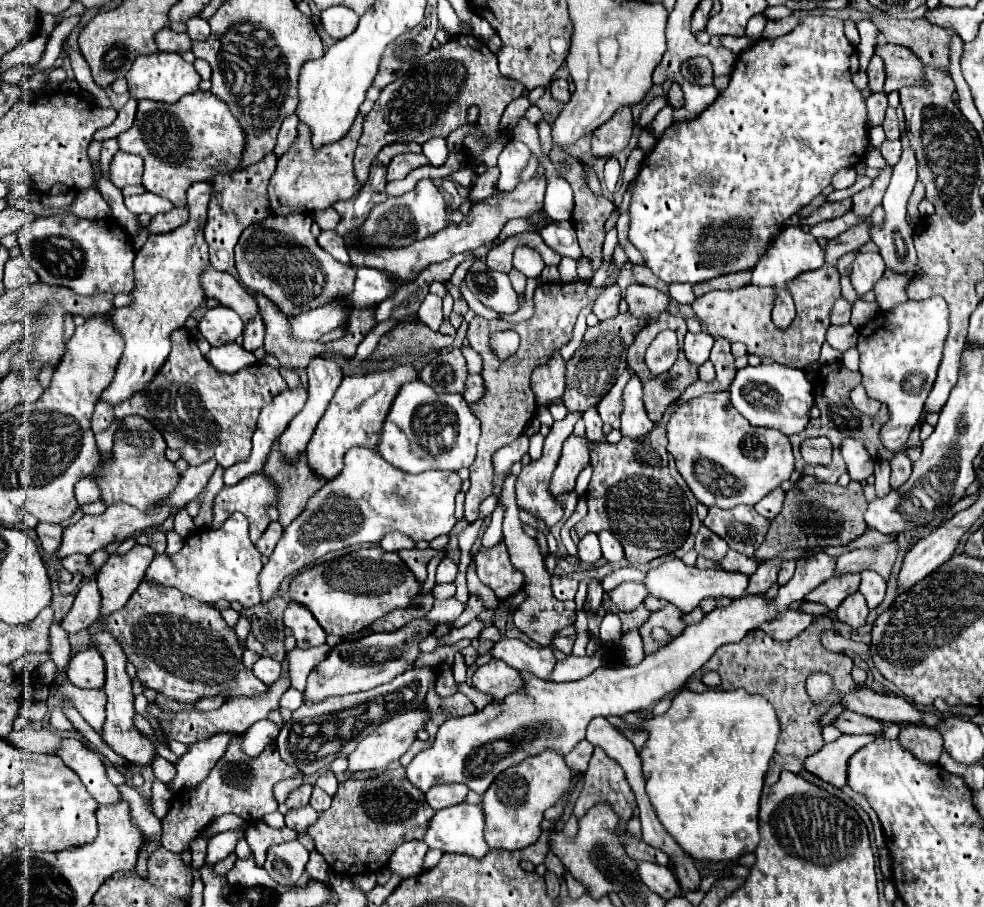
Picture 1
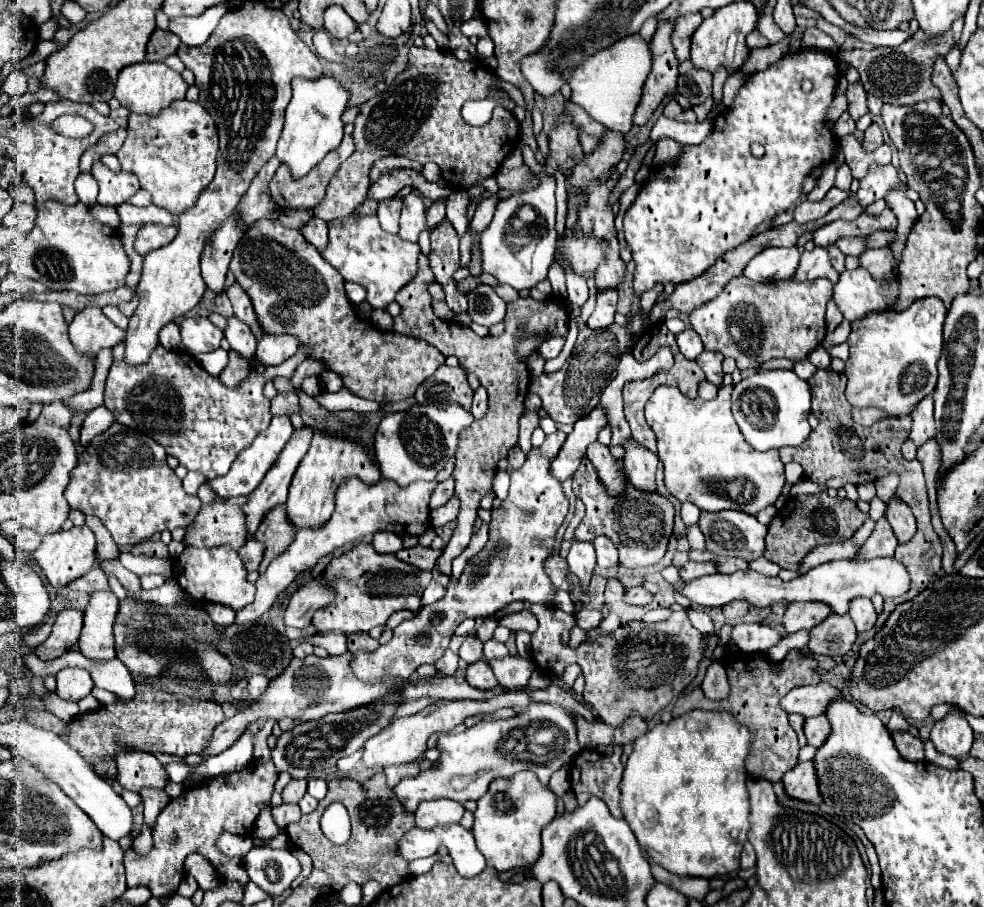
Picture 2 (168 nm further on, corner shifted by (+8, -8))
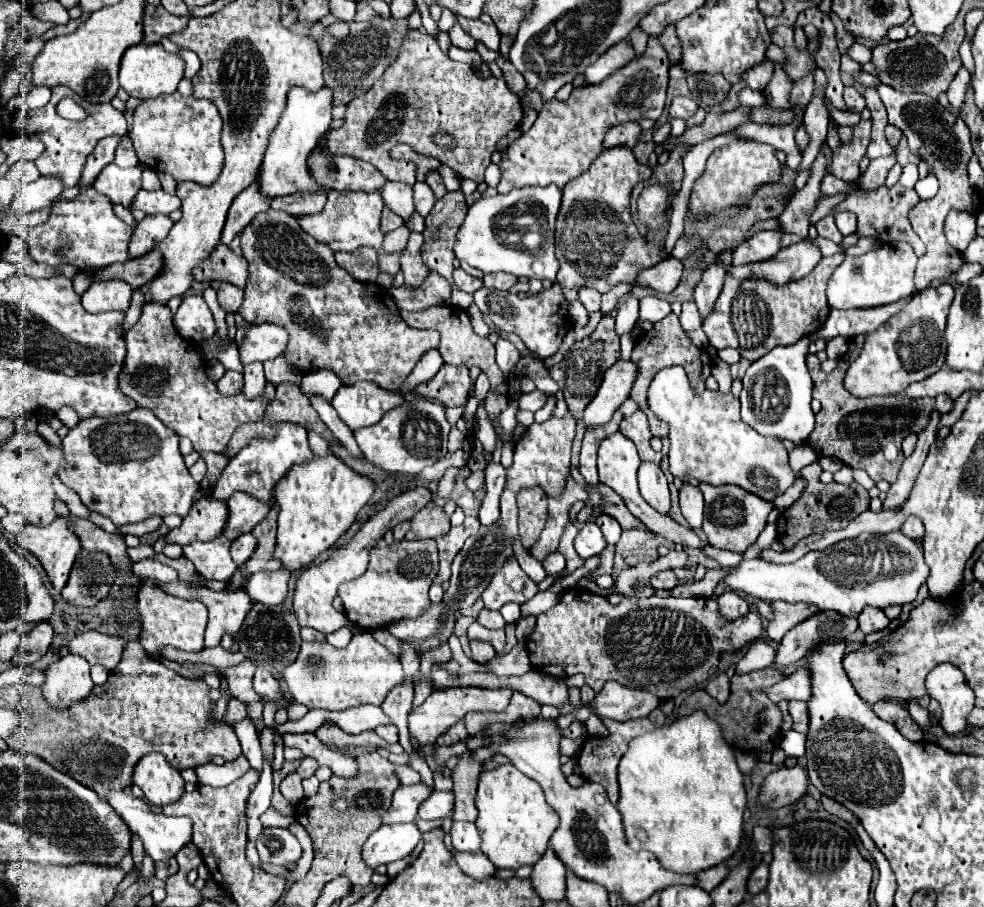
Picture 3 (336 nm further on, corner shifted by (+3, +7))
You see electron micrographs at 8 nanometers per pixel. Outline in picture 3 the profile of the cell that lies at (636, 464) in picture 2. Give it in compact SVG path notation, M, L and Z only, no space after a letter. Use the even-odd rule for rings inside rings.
M642 461L638 469L638 485L640 485L640 495L648 505L652 505L660 513L668 513L670 493L660 465L652 465L652 461Z

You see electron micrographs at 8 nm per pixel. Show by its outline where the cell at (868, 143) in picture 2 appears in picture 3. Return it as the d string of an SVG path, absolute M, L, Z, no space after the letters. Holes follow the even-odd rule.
M860 121L856 127L854 127L854 139L850 145L842 145L838 151L834 151L834 157L832 157L832 165L828 171L832 171L838 179L844 179L844 181L852 181L852 179L858 179L860 177L860 161L864 159L866 155L866 147L870 143L870 127L872 127L872 121Z

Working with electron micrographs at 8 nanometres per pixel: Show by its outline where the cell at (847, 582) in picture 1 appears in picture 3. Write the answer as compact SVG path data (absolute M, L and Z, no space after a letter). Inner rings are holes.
M774 601L774 621L768 623L766 633L772 641L780 643L780 639L792 629L796 627L800 621L806 621L808 617L812 617L818 609L814 605L808 603L786 603L786 601Z

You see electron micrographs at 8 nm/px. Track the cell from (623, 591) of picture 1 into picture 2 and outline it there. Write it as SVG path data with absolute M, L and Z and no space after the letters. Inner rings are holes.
M637 586L637 588L631 588L631 590L627 590L627 592L625 592L625 600L627 600L629 604L647 606L647 604L653 600L653 594L651 594L651 592L647 592L645 588Z

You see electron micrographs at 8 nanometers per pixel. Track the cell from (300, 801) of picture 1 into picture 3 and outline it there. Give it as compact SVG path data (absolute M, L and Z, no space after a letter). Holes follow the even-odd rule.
M304 757L302 759L302 763L300 763L300 767L294 771L294 773L298 773L302 779L308 779L308 777L312 777L314 775L314 771L318 769L318 763L316 763L316 759L312 759L312 757Z

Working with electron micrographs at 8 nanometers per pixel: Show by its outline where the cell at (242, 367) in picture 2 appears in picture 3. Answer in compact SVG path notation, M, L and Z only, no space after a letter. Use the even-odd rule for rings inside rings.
M226 371L226 373L222 375L222 379L218 381L218 389L220 389L220 393L224 393L224 395L234 395L234 393L238 393L238 391L242 389L242 385L244 385L244 377L242 377L242 373L238 373L238 371Z

